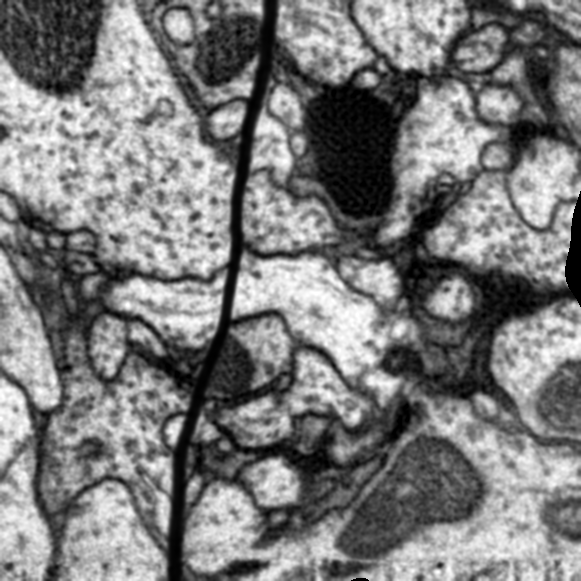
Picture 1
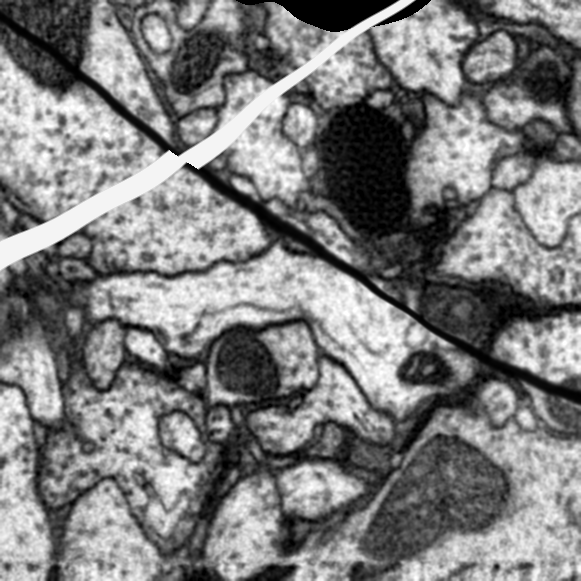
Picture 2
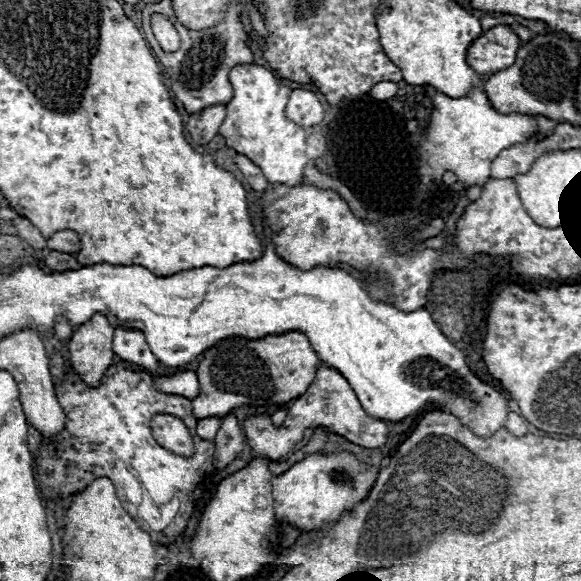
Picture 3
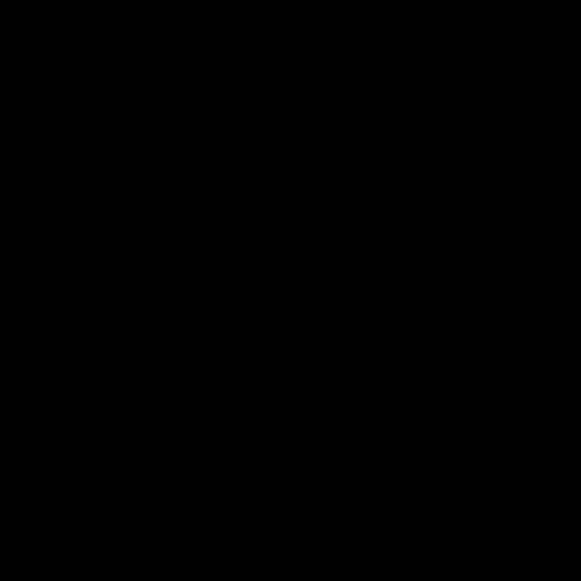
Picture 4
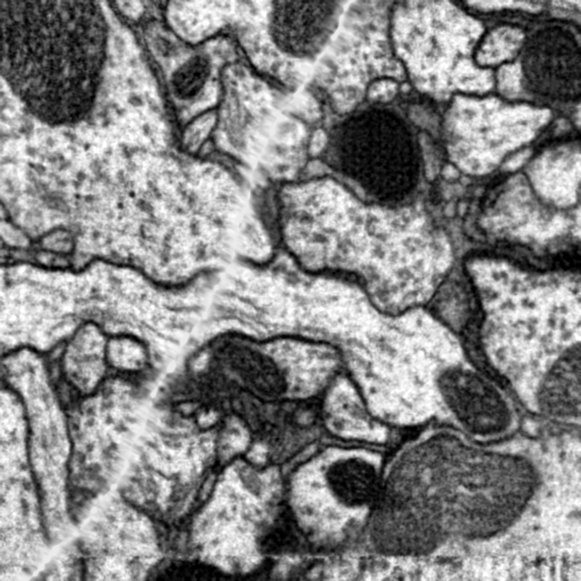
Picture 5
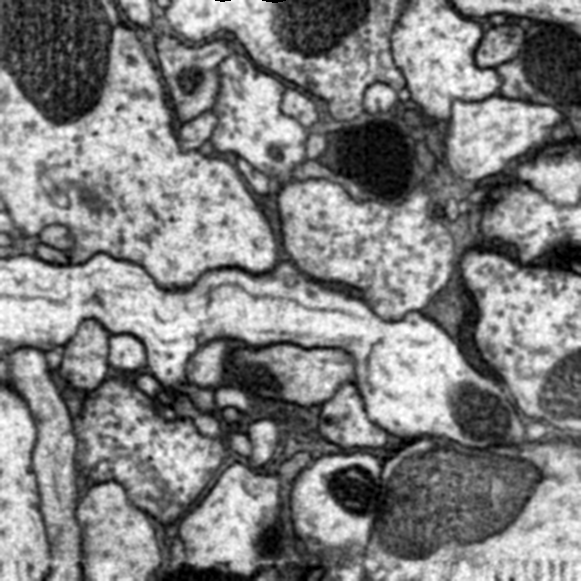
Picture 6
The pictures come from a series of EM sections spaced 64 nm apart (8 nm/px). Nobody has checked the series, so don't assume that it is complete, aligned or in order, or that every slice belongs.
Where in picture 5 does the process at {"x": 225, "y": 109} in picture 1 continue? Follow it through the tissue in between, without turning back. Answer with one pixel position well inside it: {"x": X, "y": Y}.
{"x": 194, "y": 135}

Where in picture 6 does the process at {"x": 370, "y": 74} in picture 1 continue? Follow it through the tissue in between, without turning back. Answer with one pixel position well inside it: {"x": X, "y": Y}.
{"x": 380, "y": 98}

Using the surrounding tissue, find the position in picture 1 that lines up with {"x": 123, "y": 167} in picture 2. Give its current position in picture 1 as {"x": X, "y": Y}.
{"x": 135, "y": 185}

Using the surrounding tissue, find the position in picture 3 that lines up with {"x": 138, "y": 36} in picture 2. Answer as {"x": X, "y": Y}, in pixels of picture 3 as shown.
{"x": 148, "y": 31}

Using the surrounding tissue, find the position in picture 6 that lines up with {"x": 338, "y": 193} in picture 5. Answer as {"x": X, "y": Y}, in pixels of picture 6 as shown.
{"x": 335, "y": 198}

